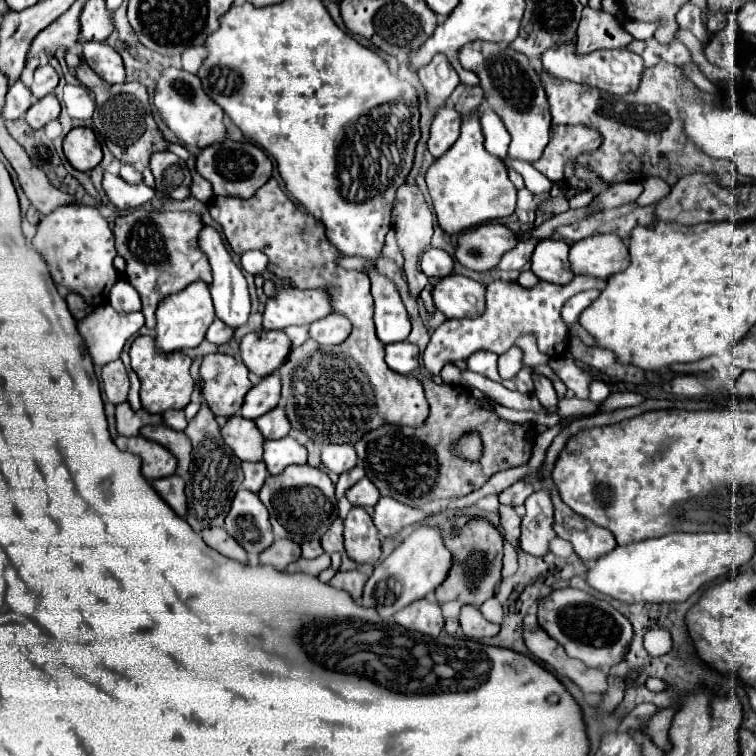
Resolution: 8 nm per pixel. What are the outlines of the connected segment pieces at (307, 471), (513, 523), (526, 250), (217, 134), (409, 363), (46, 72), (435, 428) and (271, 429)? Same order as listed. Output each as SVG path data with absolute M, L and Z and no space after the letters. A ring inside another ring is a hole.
M307 464L303 466L287 466L281 474L269 476L259 490L259 498L269 510L269 520L275 532L275 538L295 540L297 544L305 544L309 540L319 540L325 532L329 532L331 524L339 518L335 484L331 478Z
M499 504L499 518L501 518L501 528L505 534L507 544L511 544L511 548L517 552L519 550L519 524L521 524L521 516L507 504Z
M527 240L527 242L519 242L513 250L509 250L507 254L503 254L503 258L499 260L497 268L511 272L511 270L523 270L523 266L529 262L531 252L535 248L535 240Z
M163 68L161 76L155 84L155 96L153 102L159 110L159 116L163 118L163 122L167 124L167 128L175 134L175 138L181 144L187 146L211 146L219 140L225 138L225 124L223 124L223 108L219 108L211 96L205 94L201 80L195 74L189 74L185 70L179 68Z
M395 342L385 346L385 362L399 374L411 374L419 368L419 348L411 342Z
M39 66L37 70L35 70L35 76L33 76L33 84L29 86L29 90L31 90L31 94L39 100L39 98L43 98L43 96L47 96L49 92L53 92L55 90L55 86L57 86L57 82L59 82L59 76L57 76L57 72L53 70L53 66Z
M421 372L415 376L431 404L429 418L419 428L383 424L355 444L367 478L377 486L381 496L391 496L411 508L421 508L431 500L467 496L479 490L495 472L521 466L531 458L533 430L529 432L529 424L511 424L501 420L487 402L477 400L471 390L463 386L435 384ZM465 430L477 430L481 438L483 452L477 462L461 458L451 450L451 446L465 436Z
M279 404L277 408L273 408L271 412L259 416L255 420L259 432L267 438L267 440L277 440L277 438L285 438L293 428L291 428L291 422L285 414L285 408L283 404Z

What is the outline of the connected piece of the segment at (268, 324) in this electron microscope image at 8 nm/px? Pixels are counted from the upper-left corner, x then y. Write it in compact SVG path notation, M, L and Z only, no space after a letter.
M277 286L277 294L267 300L263 312L265 330L285 330L289 326L309 326L331 314L325 290L297 290Z

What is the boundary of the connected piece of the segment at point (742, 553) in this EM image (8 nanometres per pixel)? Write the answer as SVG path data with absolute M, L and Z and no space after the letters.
M743 532L667 534L635 544L617 546L585 572L585 582L619 602L683 602L703 584L747 564L755 554L755 542Z

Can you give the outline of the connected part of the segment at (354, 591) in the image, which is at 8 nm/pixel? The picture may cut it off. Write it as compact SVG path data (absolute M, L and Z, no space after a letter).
M357 568L357 570L349 570L349 572L337 572L337 574L331 578L329 584L331 584L333 588L339 588L339 590L349 592L351 598L359 602L365 582L367 582L367 574Z

